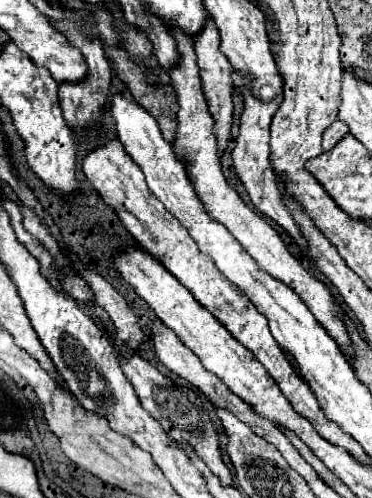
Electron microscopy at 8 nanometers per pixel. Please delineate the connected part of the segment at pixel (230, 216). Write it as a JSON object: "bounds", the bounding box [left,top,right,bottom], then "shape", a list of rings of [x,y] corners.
{"bounds":[169,27,353,355],"shape":[[[169,27],[171,35],[177,41],[177,51],[179,51],[179,63],[175,63],[175,67],[171,69],[169,77],[171,77],[171,85],[177,93],[177,101],[179,101],[179,111],[177,111],[177,137],[173,141],[173,151],[177,155],[177,159],[185,165],[187,177],[195,189],[195,193],[199,195],[199,201],[203,203],[207,215],[225,225],[227,231],[239,241],[239,245],[243,247],[243,251],[247,251],[247,255],[251,255],[255,259],[255,263],[259,265],[259,269],[263,269],[265,273],[269,273],[271,277],[287,283],[309,307],[309,311],[315,315],[315,319],[319,321],[321,327],[327,329],[327,333],[337,341],[339,349],[343,351],[343,355],[351,355],[353,353],[353,343],[349,339],[347,333],[347,325],[343,323],[343,319],[339,317],[343,311],[341,305],[337,303],[337,299],[331,295],[331,291],[317,281],[309,271],[305,271],[305,267],[301,265],[301,261],[297,261],[285,241],[279,237],[279,233],[265,223],[265,219],[251,211],[243,199],[239,197],[239,193],[227,183],[223,171],[221,171],[221,155],[219,155],[219,147],[217,147],[217,137],[215,137],[215,119],[209,113],[209,101],[203,93],[201,87],[201,77],[199,77],[199,67],[197,67],[197,55],[193,51],[193,41],[187,33],[183,33],[179,27]]]}

